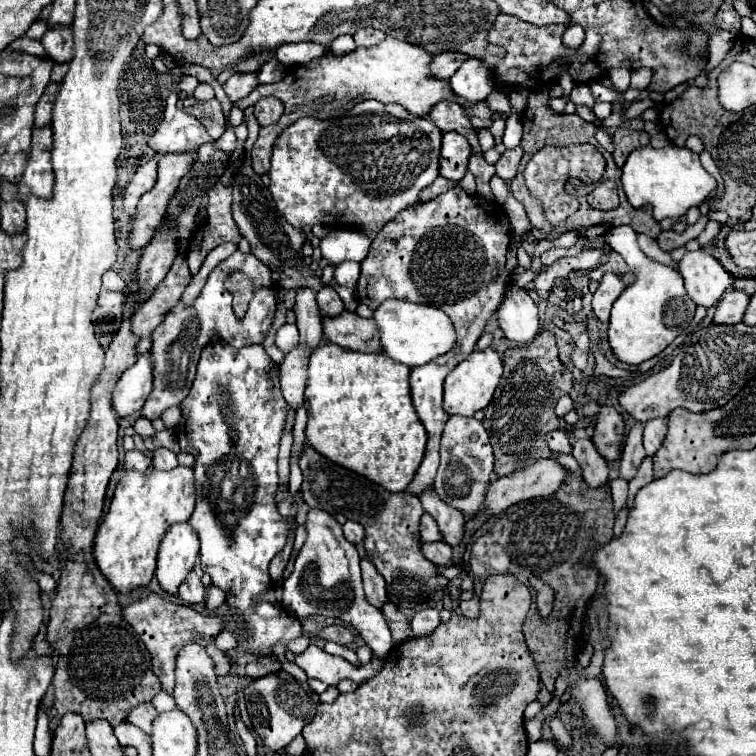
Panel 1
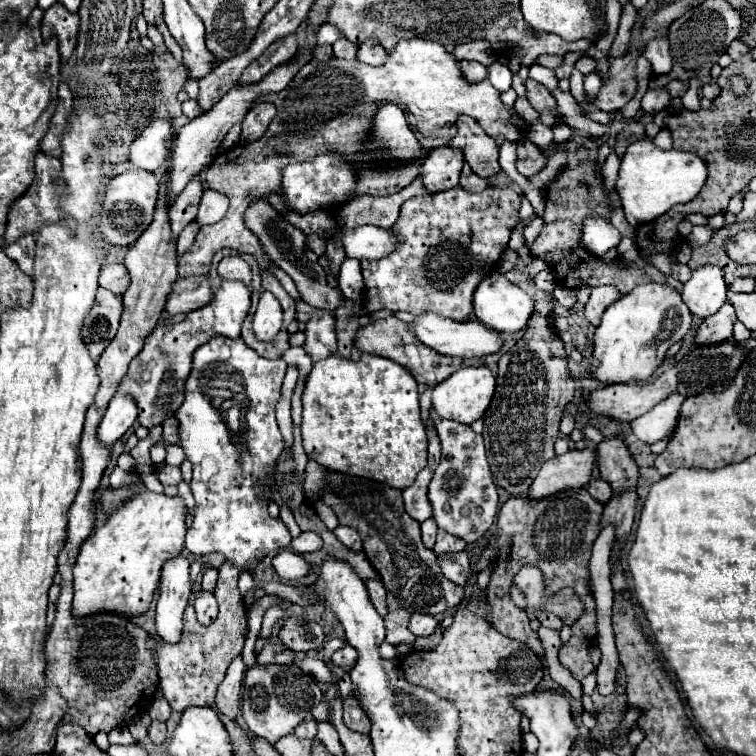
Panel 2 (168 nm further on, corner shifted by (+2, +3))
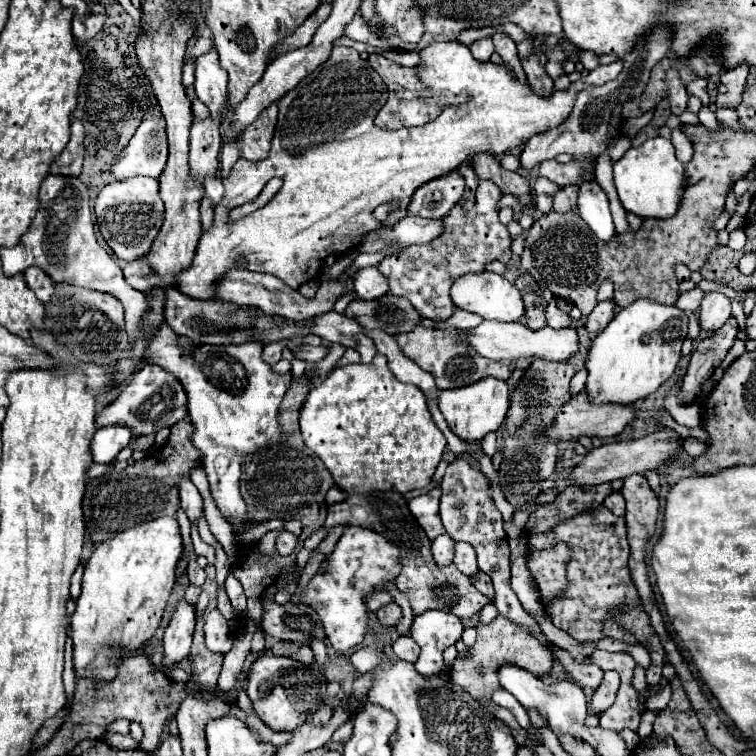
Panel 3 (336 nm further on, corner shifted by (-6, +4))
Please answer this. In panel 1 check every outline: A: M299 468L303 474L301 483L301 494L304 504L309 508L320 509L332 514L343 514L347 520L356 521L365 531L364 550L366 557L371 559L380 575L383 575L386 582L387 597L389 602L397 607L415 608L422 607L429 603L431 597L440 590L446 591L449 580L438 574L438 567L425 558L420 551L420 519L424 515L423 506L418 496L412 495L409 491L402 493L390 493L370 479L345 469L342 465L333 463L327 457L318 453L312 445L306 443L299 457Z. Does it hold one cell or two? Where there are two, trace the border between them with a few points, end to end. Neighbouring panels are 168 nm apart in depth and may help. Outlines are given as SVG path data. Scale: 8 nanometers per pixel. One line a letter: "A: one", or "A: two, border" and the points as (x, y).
A: one

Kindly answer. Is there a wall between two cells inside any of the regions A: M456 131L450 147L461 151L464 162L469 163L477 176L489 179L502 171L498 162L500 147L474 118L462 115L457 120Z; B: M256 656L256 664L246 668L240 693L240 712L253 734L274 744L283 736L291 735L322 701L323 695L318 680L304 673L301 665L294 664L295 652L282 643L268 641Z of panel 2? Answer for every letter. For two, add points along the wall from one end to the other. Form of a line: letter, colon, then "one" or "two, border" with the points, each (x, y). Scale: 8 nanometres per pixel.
A: one
B: two, border (293, 663), (274, 663), (256, 664)

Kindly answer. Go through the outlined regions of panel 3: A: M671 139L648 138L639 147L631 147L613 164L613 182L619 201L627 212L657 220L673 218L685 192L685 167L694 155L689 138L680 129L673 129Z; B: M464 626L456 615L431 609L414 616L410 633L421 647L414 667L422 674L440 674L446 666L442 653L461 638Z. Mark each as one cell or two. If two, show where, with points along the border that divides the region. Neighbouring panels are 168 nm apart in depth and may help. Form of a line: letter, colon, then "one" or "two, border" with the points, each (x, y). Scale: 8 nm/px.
A: two, border (670, 139), (676, 158), (683, 164)
B: one

